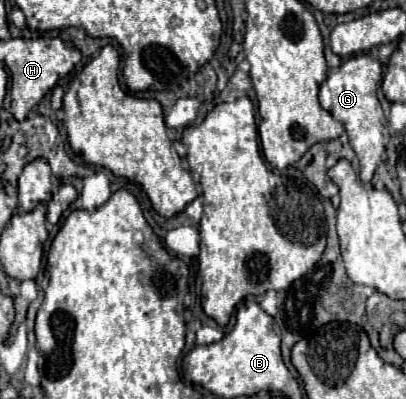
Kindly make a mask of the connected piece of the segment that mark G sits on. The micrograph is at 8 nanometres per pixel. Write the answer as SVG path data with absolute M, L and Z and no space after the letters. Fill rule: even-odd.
M356 54L348 58L336 72L330 72L322 82L318 98L322 108L326 108L336 120L344 124L350 146L360 160L360 180L370 182L376 166L382 162L389 133L384 127L385 115L376 98L378 86L382 82L382 64L370 54Z

